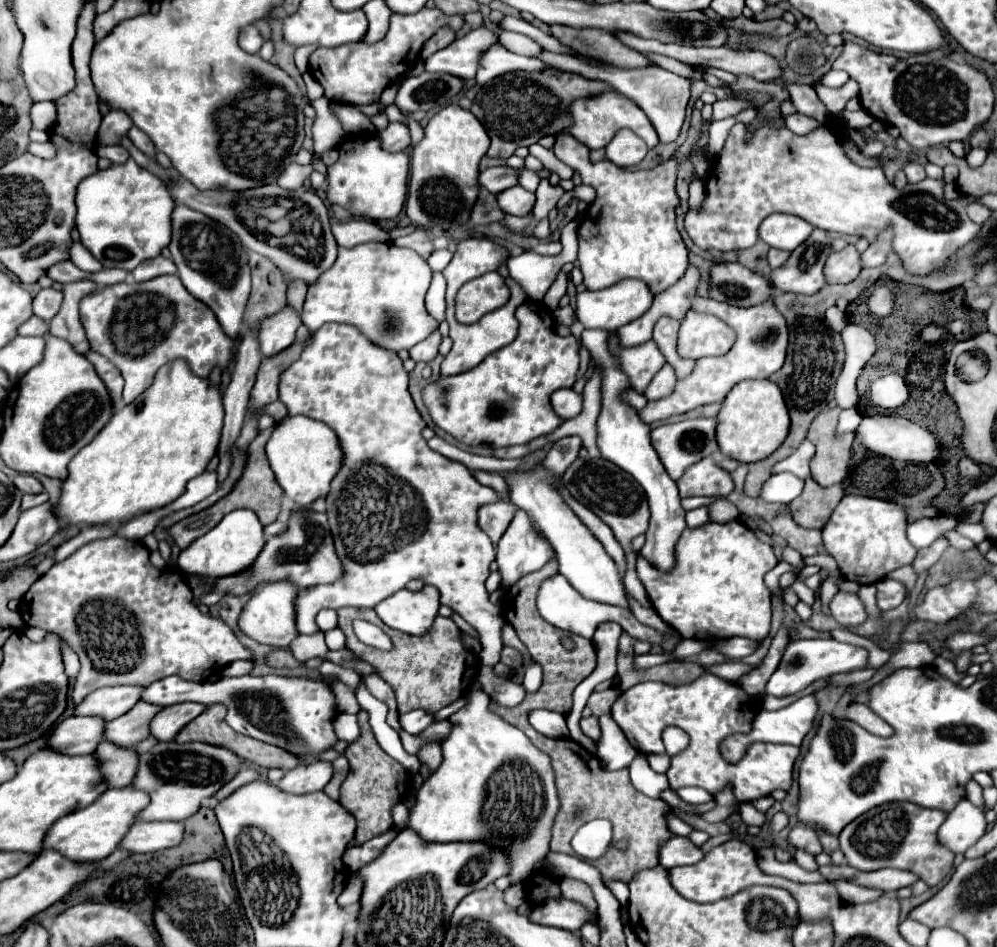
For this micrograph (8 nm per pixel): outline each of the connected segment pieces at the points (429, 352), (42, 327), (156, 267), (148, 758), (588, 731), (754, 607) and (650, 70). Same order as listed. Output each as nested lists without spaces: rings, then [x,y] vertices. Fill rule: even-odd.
[[[434,330],[426,340],[418,342],[414,348],[410,348],[410,358],[416,362],[430,362],[438,354],[438,346],[442,342],[440,330]]]
[[[30,316],[18,330],[20,336],[44,336],[48,332],[48,322],[40,320],[38,316]]]
[[[156,256],[154,260],[146,260],[142,262],[132,278],[136,282],[144,282],[144,280],[150,280],[150,278],[156,278],[156,276],[162,276],[162,274],[176,274],[176,266],[170,258],[164,258],[164,256]]]
[[[158,742],[150,752],[140,754],[136,776],[132,788],[138,788],[150,796],[148,808],[138,812],[138,822],[154,822],[154,820],[170,820],[184,822],[192,814],[198,812],[200,802],[210,798],[220,786],[230,782],[236,774],[234,762],[242,764],[242,760],[226,748],[202,744],[202,742]]]
[[[594,716],[582,718],[582,720],[580,720],[580,728],[582,728],[582,732],[584,732],[588,738],[592,738],[592,740],[598,740],[598,738],[600,738],[598,718],[594,718]]]
[[[732,520],[726,524],[708,522],[698,528],[686,528],[678,538],[674,556],[678,564],[670,572],[658,572],[638,554],[636,572],[652,608],[682,638],[718,640],[742,636],[760,642],[768,636],[772,594],[764,584],[764,574],[778,560],[772,548],[756,538],[746,524]]]
[[[542,52],[540,58],[546,64],[552,64],[554,68],[562,70],[562,72],[576,72],[584,78],[590,80],[604,80],[608,84],[614,84],[614,88],[618,92],[622,92],[626,98],[634,100],[638,104],[638,108],[642,108],[646,112],[646,116],[652,120],[654,130],[658,132],[660,144],[670,144],[680,136],[680,128],[684,124],[684,110],[690,98],[690,80],[682,78],[678,74],[672,74],[660,66],[648,66],[648,68],[616,68],[616,66],[606,66],[606,68],[596,68],[590,66],[586,62],[580,62],[574,56],[562,56],[562,54],[554,54],[554,52]]]

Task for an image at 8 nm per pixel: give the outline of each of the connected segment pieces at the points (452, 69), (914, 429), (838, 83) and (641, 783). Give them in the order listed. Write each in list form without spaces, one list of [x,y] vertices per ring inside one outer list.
[[[482,26],[468,34],[468,44],[460,44],[460,38],[456,38],[450,46],[432,54],[426,60],[426,70],[448,72],[464,80],[472,80],[476,76],[478,62],[482,60],[490,44],[498,44],[498,34]]]
[[[870,414],[864,416],[860,426],[856,428],[856,440],[860,446],[866,450],[888,456],[892,460],[902,460],[902,462],[932,462],[938,456],[938,440],[932,432],[924,430],[920,424],[900,418],[900,416],[884,416],[884,414]]]
[[[830,70],[826,73],[822,79],[821,83],[829,87],[841,87],[849,80],[849,75],[840,70]]]
[[[636,754],[636,758],[630,764],[630,780],[634,788],[638,788],[642,794],[650,798],[660,798],[664,790],[670,788],[666,774],[658,774],[648,766],[646,756]]]

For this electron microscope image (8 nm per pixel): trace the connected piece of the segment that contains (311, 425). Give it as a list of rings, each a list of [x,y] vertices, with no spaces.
[[[286,416],[280,420],[266,442],[266,456],[278,484],[298,506],[308,506],[316,498],[326,496],[334,474],[342,466],[342,452],[336,434],[326,424],[308,416]]]

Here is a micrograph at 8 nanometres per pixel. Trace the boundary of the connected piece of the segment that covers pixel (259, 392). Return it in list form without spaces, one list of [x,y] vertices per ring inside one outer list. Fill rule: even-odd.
[[[304,340],[304,344],[294,342],[292,348],[282,350],[278,356],[262,358],[262,364],[256,374],[256,384],[250,392],[250,416],[256,412],[254,408],[278,400],[278,378],[280,378],[282,370],[288,368],[292,362],[296,362],[308,344],[310,344],[310,340]]]

